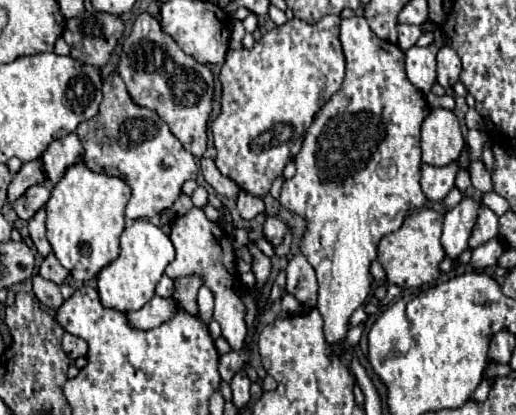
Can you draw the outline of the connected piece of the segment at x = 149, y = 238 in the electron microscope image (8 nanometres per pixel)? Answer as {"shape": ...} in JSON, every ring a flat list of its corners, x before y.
{"shape":[[136,219,120,237,120,255,114,263,98,275,98,293,104,307,118,309,122,313,138,311,154,297,154,287,164,275,164,269,174,259,174,245,170,237,148,219]]}

